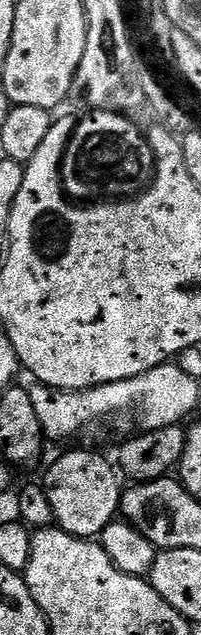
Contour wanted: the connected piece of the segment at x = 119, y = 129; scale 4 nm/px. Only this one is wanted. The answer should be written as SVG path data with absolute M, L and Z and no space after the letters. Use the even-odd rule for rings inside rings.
M97 109L78 121L63 153L60 176L63 190L76 201L128 199L140 193L153 176L154 154L147 136L129 116Z

